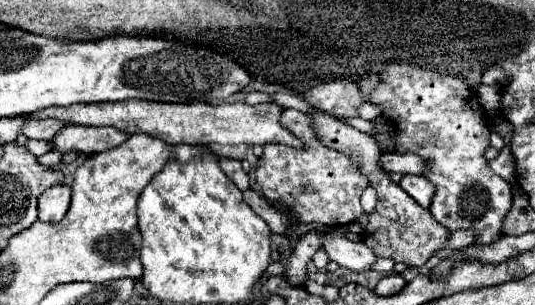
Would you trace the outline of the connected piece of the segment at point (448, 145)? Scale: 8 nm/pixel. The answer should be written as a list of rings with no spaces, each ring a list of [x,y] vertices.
[[[385,65],[379,85],[367,95],[385,117],[395,121],[397,153],[415,153],[425,161],[425,177],[435,185],[429,205],[433,217],[451,233],[473,229],[479,233],[477,243],[493,243],[501,233],[501,221],[511,209],[511,185],[495,175],[485,159],[489,143],[489,127],[485,111],[475,91],[459,77],[427,71],[417,65]]]

